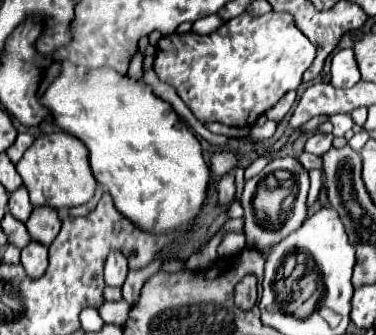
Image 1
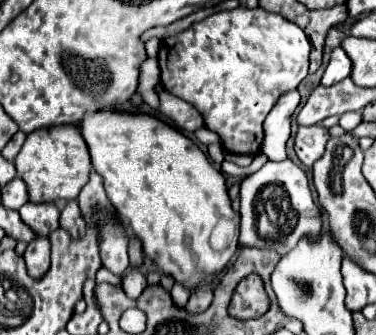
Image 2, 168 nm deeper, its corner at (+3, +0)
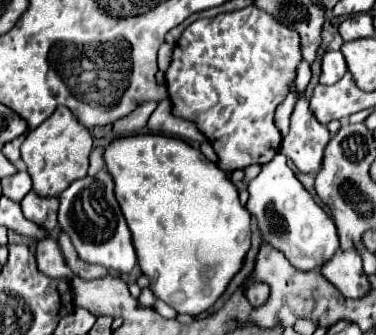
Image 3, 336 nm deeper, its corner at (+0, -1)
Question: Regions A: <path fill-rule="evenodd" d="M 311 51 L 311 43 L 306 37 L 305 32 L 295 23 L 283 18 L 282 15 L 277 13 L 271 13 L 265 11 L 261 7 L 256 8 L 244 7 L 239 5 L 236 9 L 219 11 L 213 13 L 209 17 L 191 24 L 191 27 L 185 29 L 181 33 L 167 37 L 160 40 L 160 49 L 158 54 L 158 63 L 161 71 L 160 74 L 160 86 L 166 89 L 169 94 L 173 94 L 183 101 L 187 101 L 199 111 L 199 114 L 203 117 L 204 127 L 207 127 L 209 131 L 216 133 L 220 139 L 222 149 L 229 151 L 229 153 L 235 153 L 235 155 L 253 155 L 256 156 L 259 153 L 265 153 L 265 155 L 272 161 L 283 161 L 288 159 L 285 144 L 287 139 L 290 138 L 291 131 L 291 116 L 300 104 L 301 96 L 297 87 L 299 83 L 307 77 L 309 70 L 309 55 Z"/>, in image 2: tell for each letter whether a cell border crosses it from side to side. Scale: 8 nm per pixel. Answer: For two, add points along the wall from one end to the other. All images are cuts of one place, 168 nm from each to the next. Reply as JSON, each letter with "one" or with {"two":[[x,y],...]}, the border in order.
{"A":{"two":[[296,89],[287,90],[266,114],[263,122],[263,139],[260,146],[262,152]]}}

